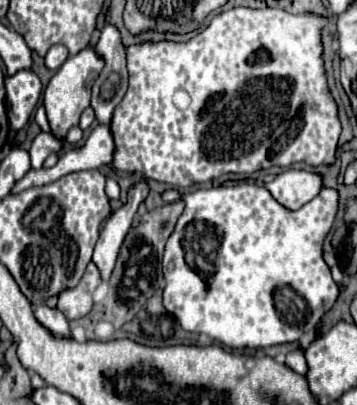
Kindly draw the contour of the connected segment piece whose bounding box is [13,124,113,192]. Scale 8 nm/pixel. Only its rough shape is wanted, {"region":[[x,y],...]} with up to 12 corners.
{"region":[[99,124],[53,168],[29,170],[13,192],[71,172],[111,166],[113,136]]}

